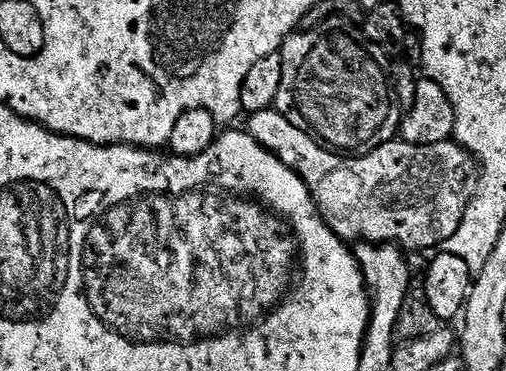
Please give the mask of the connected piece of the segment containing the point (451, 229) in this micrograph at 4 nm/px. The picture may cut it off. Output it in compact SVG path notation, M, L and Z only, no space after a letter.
M276 108L261 110L258 114L248 115L247 133L257 141L265 150L269 150L283 164L287 164L287 168L291 168L305 182L313 202L317 205L317 212L325 221L325 224L331 228L331 232L335 232L335 236L339 236L342 242L346 244L354 244L360 238L366 238L369 244L396 244L402 251L409 250L429 250L432 246L440 247L451 236L455 236L455 228L459 228L459 224L463 220L463 212L467 212L469 201L473 198L473 191L477 189L477 178L479 167L472 154L468 150L464 150L462 146L458 146L456 141L450 140L440 142L439 144L431 144L430 146L416 146L415 144L407 144L400 140L385 142L379 148L375 148L369 154L360 156L342 156L332 150L327 150L315 141L311 136L307 136L307 132L299 132L299 128L295 128L295 124L291 124L291 120L287 120Z

